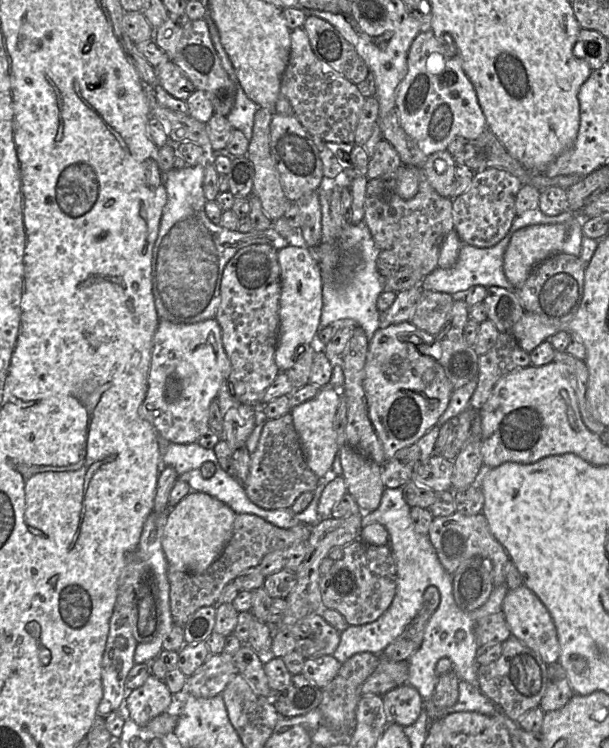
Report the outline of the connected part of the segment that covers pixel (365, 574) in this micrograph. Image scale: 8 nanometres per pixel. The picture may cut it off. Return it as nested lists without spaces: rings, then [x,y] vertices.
[[[355,539],[343,547],[343,557],[335,561],[331,570],[320,580],[321,605],[323,609],[339,612],[350,626],[376,621],[391,605],[396,593],[397,568],[389,545],[371,545]]]

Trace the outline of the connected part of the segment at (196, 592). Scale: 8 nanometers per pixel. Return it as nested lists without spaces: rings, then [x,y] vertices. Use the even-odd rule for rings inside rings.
[[[236,514],[231,539],[219,558],[204,572],[191,574],[168,568],[170,611],[175,626],[184,627],[192,615],[202,607],[217,606],[226,585],[234,581],[244,571],[258,567],[267,554],[278,550],[285,551],[294,544],[307,542],[312,526],[314,525],[299,523],[292,528],[283,529],[256,515]]]

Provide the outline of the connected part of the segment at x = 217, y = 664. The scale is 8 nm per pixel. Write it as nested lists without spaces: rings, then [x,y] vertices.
[[[223,652],[211,654],[197,671],[187,677],[185,694],[212,698],[222,694],[237,673],[233,656]]]

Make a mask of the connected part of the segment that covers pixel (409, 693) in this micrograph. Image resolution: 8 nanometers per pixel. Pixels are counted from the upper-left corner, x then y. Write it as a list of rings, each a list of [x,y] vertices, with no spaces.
[[[404,684],[383,695],[384,710],[389,723],[408,727],[416,722],[424,709],[424,699],[416,688]]]

